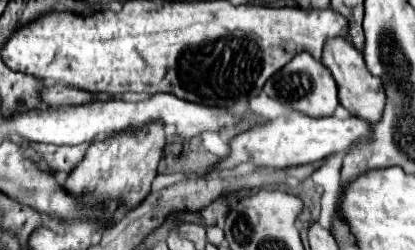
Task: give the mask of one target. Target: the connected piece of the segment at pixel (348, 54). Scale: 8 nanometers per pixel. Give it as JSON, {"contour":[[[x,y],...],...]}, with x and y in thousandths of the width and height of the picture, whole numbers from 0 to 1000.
{"contour":[[[812,148],[807,164],[788,164],[788,196],[778,196],[778,244],[773,244],[812,324],[817,356],[817,412],[855,468],[884,476],[889,492],[908,492],[918,476],[923,428],[928,428],[928,364],[913,324],[913,308],[899,308],[875,244],[870,204],[851,188],[851,172],[836,148]]]}

